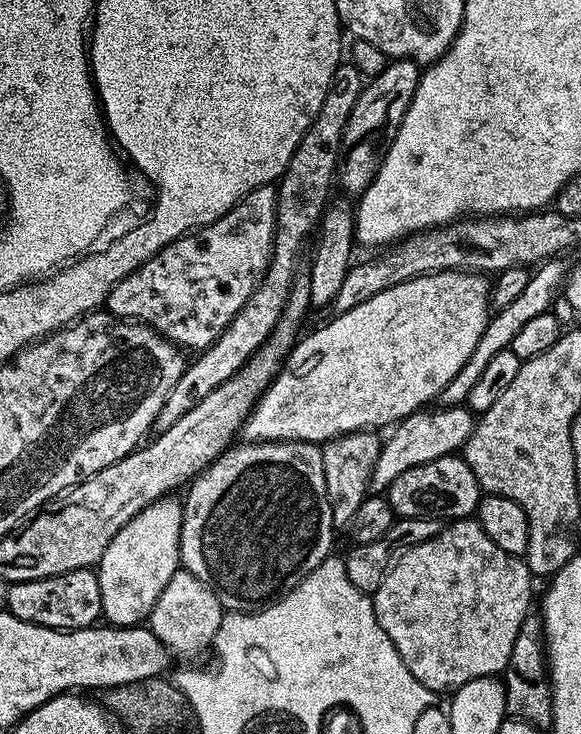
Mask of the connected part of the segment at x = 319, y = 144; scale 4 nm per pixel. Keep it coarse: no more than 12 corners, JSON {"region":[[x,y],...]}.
{"region":[[334,70],[278,181],[272,257],[230,326],[174,382],[169,428],[268,340],[329,203],[365,77]]}

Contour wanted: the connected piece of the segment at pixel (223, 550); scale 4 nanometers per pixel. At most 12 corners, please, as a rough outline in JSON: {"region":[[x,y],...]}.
{"region":[[240,442],[187,485],[180,563],[261,612],[333,551],[321,445]]}

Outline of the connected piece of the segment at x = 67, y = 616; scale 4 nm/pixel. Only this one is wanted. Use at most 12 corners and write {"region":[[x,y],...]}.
{"region":[[78,568],[9,583],[7,611],[47,628],[101,619],[100,577]]}

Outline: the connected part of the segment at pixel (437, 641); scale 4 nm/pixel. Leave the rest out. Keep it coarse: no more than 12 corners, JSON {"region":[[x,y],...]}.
{"region":[[479,520],[396,557],[378,626],[434,694],[499,677],[523,559]]}

